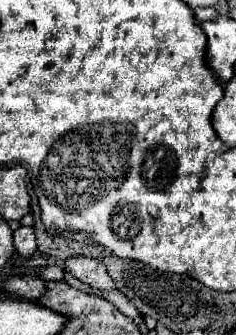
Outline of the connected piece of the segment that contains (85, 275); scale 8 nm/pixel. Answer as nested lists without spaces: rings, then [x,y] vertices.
[[[71,257],[65,261],[65,267],[77,277],[79,281],[87,283],[89,287],[95,287],[99,291],[111,291],[115,289],[113,279],[109,277],[105,265],[91,257]]]

